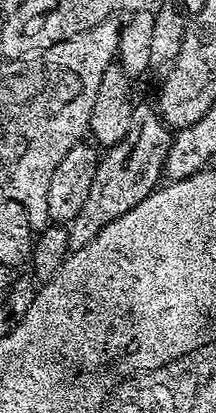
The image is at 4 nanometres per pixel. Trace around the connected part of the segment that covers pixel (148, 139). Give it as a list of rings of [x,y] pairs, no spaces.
[[[133,104],[130,131],[122,135],[118,144],[107,146],[98,163],[98,171],[94,171],[90,195],[86,198],[86,203],[82,203],[82,211],[78,211],[78,215],[74,215],[67,226],[69,250],[83,251],[110,223],[121,220],[134,207],[138,207],[142,199],[155,194],[161,184],[160,177],[165,176],[164,164],[173,136],[173,130],[161,119],[155,104]]]

